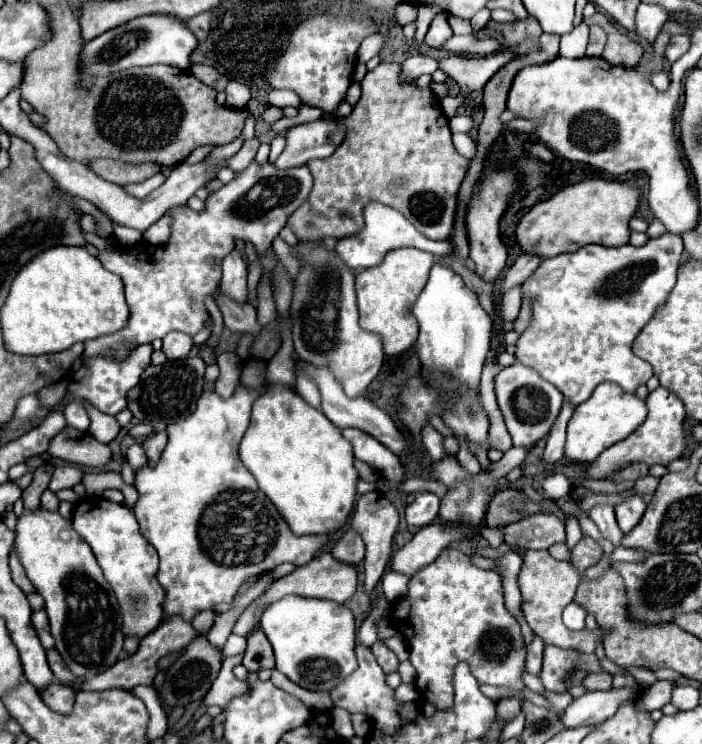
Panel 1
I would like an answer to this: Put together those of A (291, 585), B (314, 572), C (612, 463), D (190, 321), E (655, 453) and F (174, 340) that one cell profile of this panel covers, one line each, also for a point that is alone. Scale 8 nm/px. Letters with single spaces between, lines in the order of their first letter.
A B
C E
D
F

